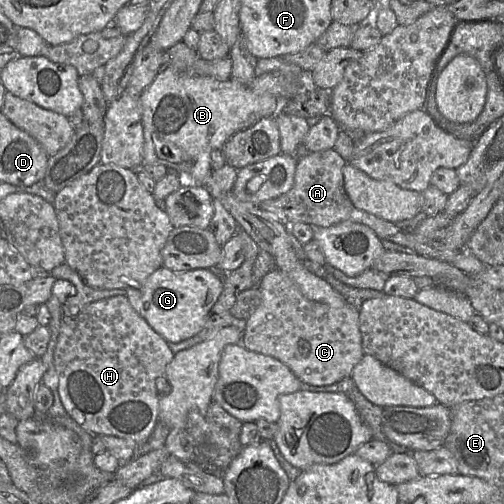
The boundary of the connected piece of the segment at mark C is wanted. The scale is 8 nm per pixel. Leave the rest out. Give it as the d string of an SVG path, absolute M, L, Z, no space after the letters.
M274 269L265 275L258 285L262 301L247 319L241 344L248 350L271 356L284 363L303 383L327 386L351 376L353 368L364 355L359 329L360 311L346 304L335 308L307 299L297 284L284 272Z

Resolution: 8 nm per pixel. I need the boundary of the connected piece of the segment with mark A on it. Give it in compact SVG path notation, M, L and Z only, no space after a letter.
M334 150L311 152L298 158L294 185L287 193L261 202L258 207L273 214L285 226L306 223L311 226L330 227L342 222L353 222L368 226L381 240L403 245L410 253L436 259L451 264L462 251L447 249L441 241L428 240L414 232L405 233L395 224L356 208L344 189L342 169L346 165L343 158Z

